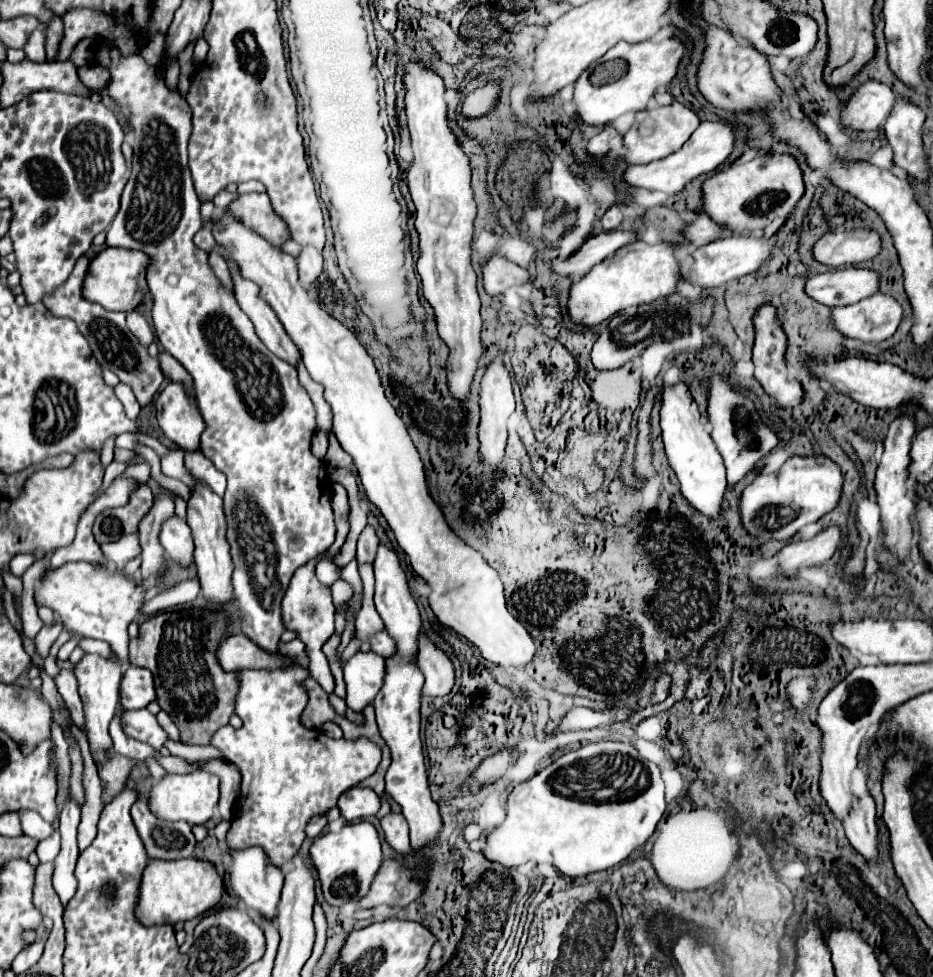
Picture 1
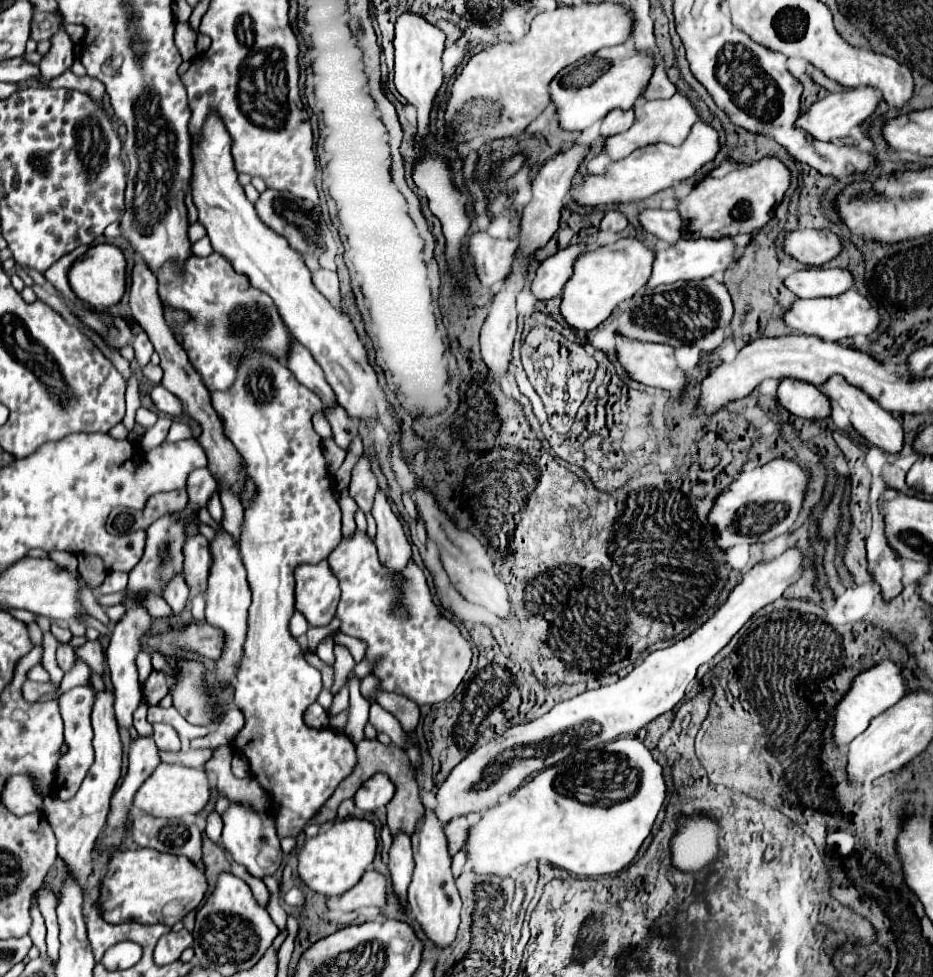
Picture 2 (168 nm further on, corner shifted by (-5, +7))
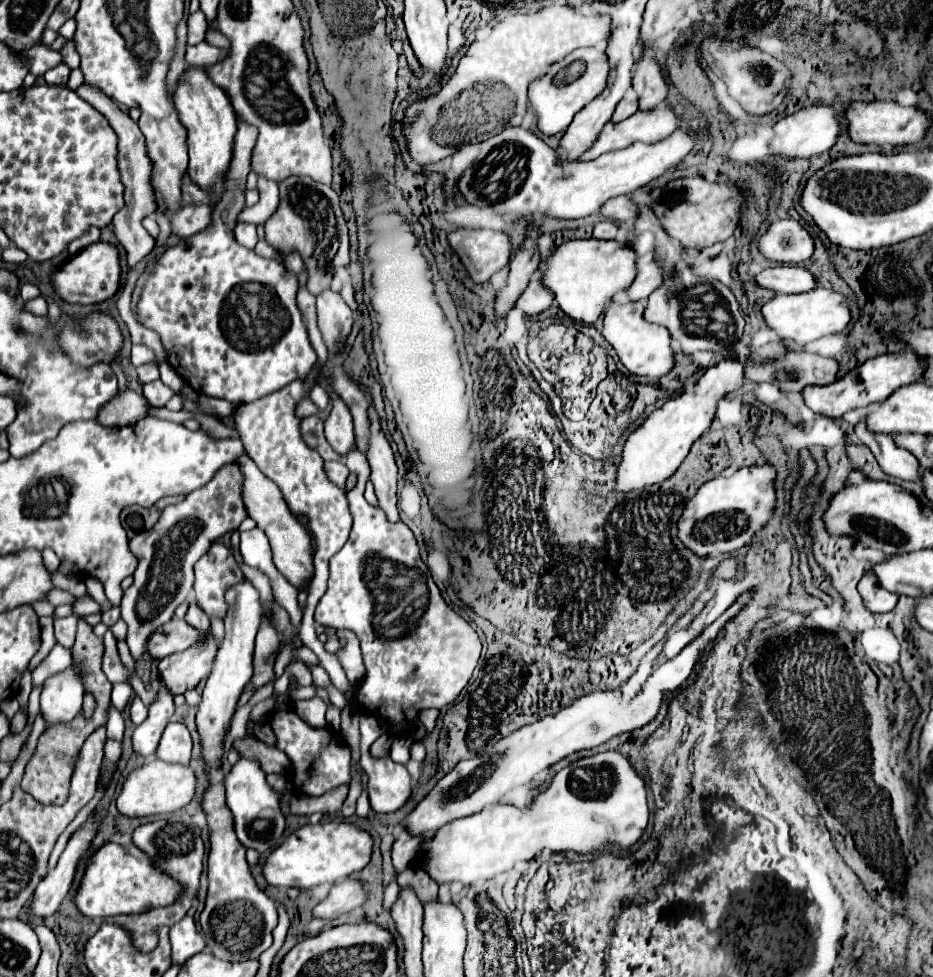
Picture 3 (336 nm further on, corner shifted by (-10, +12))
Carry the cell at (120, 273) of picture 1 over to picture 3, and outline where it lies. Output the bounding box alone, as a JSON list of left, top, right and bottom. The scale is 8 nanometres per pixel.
[52,242,120,304]

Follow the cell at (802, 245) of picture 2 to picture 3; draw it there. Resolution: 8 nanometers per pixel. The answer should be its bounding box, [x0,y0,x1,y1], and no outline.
[758,220,814,264]

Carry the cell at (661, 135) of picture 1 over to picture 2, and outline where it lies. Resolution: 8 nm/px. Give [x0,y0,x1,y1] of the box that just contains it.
[603,93,699,161]

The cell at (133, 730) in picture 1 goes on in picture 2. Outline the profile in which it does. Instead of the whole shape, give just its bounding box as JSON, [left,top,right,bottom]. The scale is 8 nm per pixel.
[153,723,181,753]

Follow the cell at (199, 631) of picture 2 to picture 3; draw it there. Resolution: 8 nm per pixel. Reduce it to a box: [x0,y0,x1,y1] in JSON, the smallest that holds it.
[148,620,206,658]

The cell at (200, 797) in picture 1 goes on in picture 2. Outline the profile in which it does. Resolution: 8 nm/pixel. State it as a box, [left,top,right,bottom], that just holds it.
[133,763,209,817]

